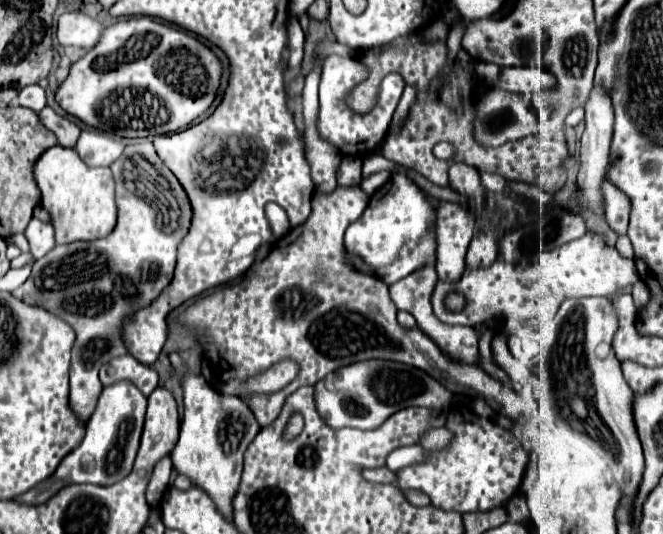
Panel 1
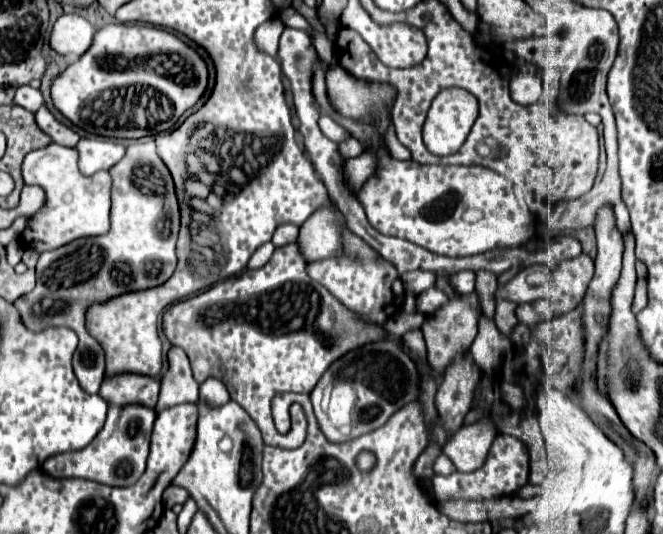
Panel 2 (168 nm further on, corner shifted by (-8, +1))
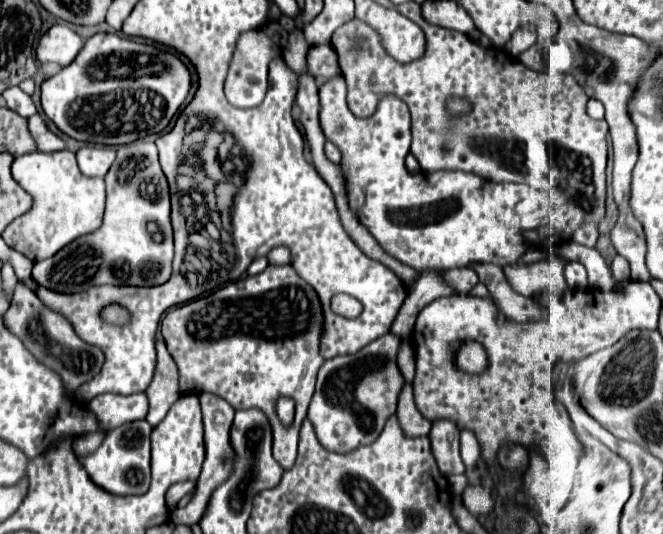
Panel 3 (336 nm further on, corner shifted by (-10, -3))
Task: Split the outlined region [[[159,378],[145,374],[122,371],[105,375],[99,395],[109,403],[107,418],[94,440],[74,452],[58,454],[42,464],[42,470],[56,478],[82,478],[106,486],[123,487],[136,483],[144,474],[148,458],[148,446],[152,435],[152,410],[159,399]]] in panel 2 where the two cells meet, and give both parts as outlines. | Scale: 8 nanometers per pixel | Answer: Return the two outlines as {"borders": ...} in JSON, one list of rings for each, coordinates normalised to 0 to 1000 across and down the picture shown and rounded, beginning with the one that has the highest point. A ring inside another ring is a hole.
{"borders":[[[[184,695],[158,702],[149,740],[164,757],[216,757],[232,764],[240,747],[240,708],[219,700]]],[[[164,757],[154,805],[142,824],[112,846],[87,850],[63,869],[63,880],[84,895],[124,895],[160,910],[186,912],[205,904],[217,888],[229,815],[229,768],[216,757]]]]}

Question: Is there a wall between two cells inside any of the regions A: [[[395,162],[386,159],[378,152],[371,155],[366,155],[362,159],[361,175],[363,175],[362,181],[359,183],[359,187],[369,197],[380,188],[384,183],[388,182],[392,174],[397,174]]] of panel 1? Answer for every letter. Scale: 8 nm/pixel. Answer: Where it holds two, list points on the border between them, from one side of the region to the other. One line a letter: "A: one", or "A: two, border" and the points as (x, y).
A: two, border (391, 174), (387, 170), (378, 170), (364, 178)

